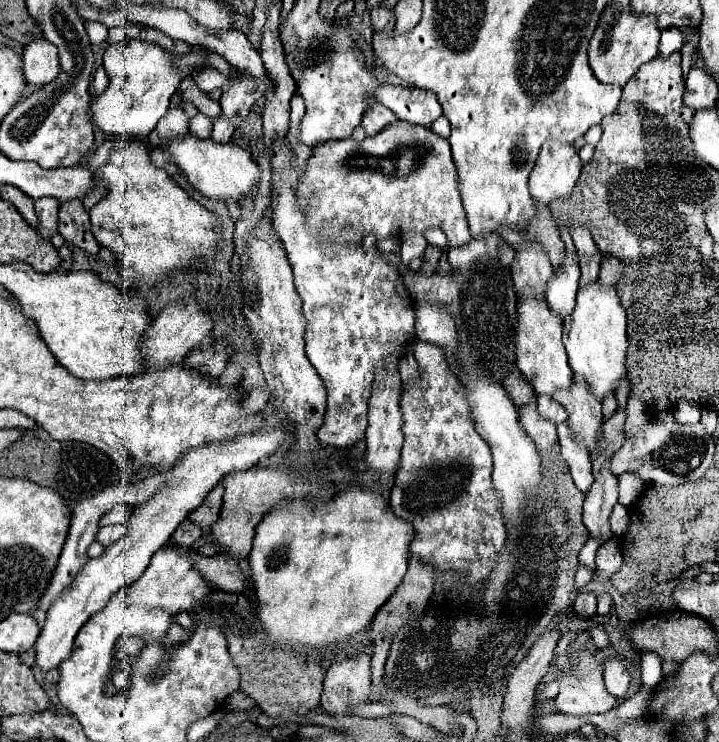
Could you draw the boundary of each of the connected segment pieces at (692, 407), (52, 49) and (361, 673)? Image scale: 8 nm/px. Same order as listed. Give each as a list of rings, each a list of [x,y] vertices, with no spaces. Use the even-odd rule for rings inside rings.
[[[680,402],[674,410],[674,418],[678,424],[698,424],[700,422],[700,406],[694,402]]]
[[[36,40],[28,44],[22,52],[22,58],[24,58],[24,76],[28,84],[44,86],[54,82],[60,74],[58,48],[48,40]]]
[[[362,654],[350,658],[350,668],[348,662],[332,664],[324,678],[320,706],[326,710],[326,714],[344,716],[352,706],[364,702],[368,688],[370,688],[370,656]]]

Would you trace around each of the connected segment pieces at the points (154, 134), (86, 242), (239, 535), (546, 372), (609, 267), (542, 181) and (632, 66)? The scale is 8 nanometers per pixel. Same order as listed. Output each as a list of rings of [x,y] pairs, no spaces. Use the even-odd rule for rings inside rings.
[[[182,94],[172,96],[172,104],[170,104],[166,116],[156,124],[156,128],[148,136],[152,146],[162,146],[164,140],[170,140],[174,136],[188,132],[188,114],[184,112],[182,102],[184,102]]]
[[[68,200],[60,204],[58,212],[58,232],[62,238],[90,254],[100,252],[100,244],[90,230],[90,216],[88,210],[82,206],[80,200]]]
[[[256,466],[248,472],[232,472],[224,480],[224,504],[220,510],[220,518],[212,526],[212,534],[216,538],[216,544],[222,548],[224,554],[230,554],[238,560],[246,560],[250,550],[252,550],[252,540],[254,540],[254,530],[258,522],[264,518],[268,510],[276,506],[276,502],[290,498],[290,470],[282,468],[264,468]]]
[[[528,294],[520,298],[516,306],[516,336],[514,336],[514,348],[516,348],[516,366],[524,374],[524,378],[534,386],[538,394],[552,396],[554,390],[568,388],[572,384],[572,370],[568,366],[568,356],[562,344],[562,318],[556,316],[544,298],[536,298],[534,294]]]
[[[606,256],[604,262],[602,262],[602,268],[600,268],[600,278],[598,278],[598,282],[600,282],[600,284],[606,284],[606,282],[608,282],[608,284],[612,284],[612,286],[616,288],[616,282],[620,280],[622,270],[624,270],[624,264],[622,264],[618,258]]]
[[[546,140],[540,148],[534,170],[530,172],[530,194],[538,202],[552,202],[568,196],[580,176],[582,160],[572,144]]]
[[[612,2],[612,6],[606,6],[598,26],[592,34],[590,46],[588,46],[588,62],[594,72],[594,76],[602,84],[620,84],[624,86],[642,64],[650,62],[658,54],[658,42],[660,42],[660,28],[654,14],[634,14],[632,8],[620,8]]]

